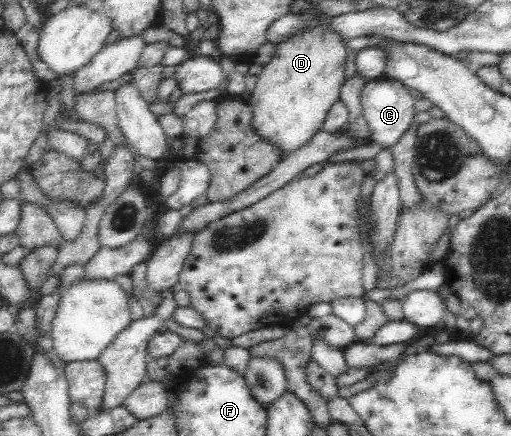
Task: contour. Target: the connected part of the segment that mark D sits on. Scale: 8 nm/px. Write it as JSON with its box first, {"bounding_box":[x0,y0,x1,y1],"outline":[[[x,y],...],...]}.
{"bounding_box":[249,28,351,157],"outline":[[[313,28],[312,30],[302,30],[299,35],[288,39],[282,44],[278,44],[278,52],[276,56],[270,61],[270,63],[264,65],[263,70],[260,74],[257,75],[257,84],[251,92],[251,100],[249,101],[250,108],[252,108],[252,130],[260,138],[263,139],[266,143],[277,147],[279,157],[286,157],[290,154],[293,154],[294,151],[298,151],[300,147],[304,147],[317,133],[323,129],[323,123],[327,118],[329,111],[336,101],[339,101],[339,91],[346,79],[344,73],[344,66],[350,66],[351,64],[347,60],[349,57],[348,49],[346,48],[346,40],[338,38],[332,30],[328,28]]]}

